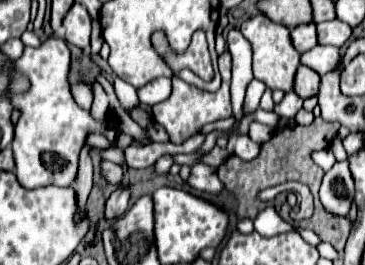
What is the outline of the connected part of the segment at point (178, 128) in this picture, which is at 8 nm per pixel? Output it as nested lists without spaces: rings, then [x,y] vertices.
[[[224,51],[220,55],[222,87],[218,91],[214,91],[214,93],[208,93],[208,91],[202,91],[202,89],[198,89],[194,85],[188,85],[178,77],[172,79],[172,95],[164,103],[158,103],[158,105],[152,107],[154,121],[164,125],[164,129],[168,131],[172,143],[186,141],[188,137],[192,137],[206,123],[214,123],[218,119],[232,117],[232,105],[230,105],[230,77],[232,77],[232,73],[230,73],[230,69],[232,69],[232,59],[230,59],[230,53]]]

